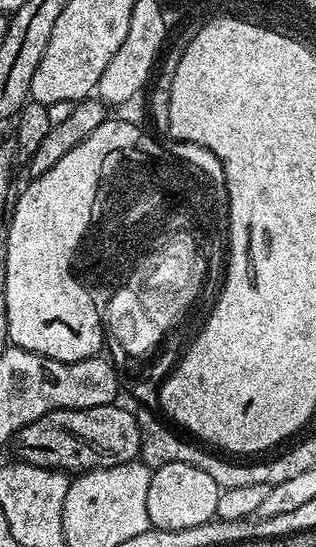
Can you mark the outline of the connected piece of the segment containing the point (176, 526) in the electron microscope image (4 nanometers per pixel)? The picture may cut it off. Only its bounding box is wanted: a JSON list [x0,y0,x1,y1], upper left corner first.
[145,463,220,531]

